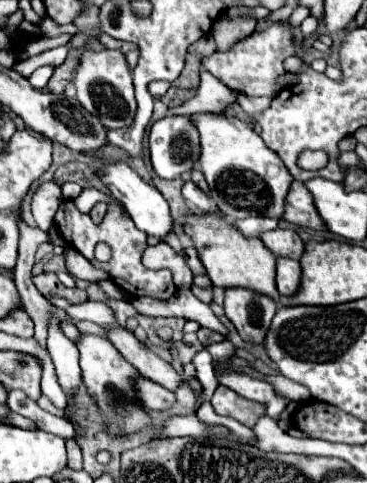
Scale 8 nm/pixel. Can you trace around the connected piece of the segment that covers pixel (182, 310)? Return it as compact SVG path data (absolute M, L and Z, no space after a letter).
M177 291L169 301L157 301L151 297L139 297L131 301L133 307L149 317L183 317L201 323L203 327L227 335L227 327L213 315L209 305L201 303L191 291Z

